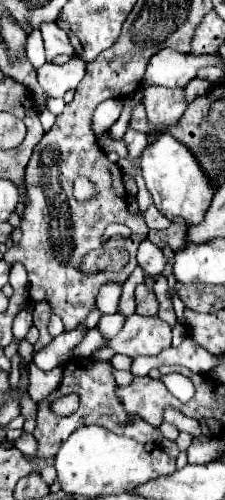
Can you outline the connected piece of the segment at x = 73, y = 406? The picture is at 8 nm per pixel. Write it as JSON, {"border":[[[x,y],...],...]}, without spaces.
{"border":[[[66,395],[66,397],[60,397],[52,403],[52,409],[54,413],[58,415],[70,415],[78,409],[78,395]]]}

